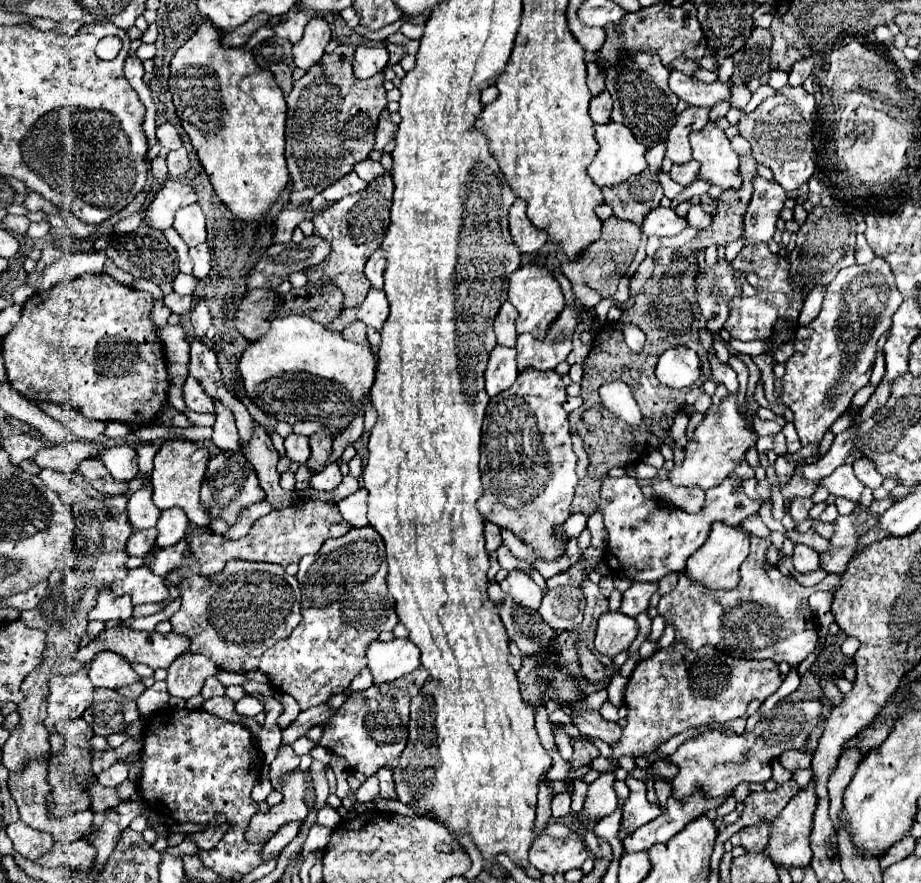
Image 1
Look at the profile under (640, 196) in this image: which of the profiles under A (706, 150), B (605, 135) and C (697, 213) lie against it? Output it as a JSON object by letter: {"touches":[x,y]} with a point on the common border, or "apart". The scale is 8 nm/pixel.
{"A":"apart","B":{"touches":[625,179]},"C":"apart"}

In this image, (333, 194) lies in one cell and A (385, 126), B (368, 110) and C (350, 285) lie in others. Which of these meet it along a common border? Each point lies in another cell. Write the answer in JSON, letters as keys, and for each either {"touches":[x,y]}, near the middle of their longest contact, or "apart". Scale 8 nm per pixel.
{"A":"apart","B":{"touches":[336,180]},"C":{"touches":[349,194]}}

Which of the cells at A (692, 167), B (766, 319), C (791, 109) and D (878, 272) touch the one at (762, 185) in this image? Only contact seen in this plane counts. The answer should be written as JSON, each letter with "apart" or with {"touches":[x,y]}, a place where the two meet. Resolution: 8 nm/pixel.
{"A":"apart","B":{"touches":[755,243]},"C":{"touches":[780,185]},"D":"apart"}

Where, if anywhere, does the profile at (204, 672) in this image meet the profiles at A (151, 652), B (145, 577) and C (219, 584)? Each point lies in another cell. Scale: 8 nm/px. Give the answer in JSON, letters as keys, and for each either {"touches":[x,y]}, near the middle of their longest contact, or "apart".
{"A":{"touches":[176,658]},"B":"apart","C":{"touches":[206,657]}}

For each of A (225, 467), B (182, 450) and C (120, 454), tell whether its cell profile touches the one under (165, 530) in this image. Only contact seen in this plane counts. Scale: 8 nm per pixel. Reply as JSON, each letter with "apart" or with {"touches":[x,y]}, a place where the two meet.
{"A":"apart","B":{"touches":[182,511]},"C":"apart"}

